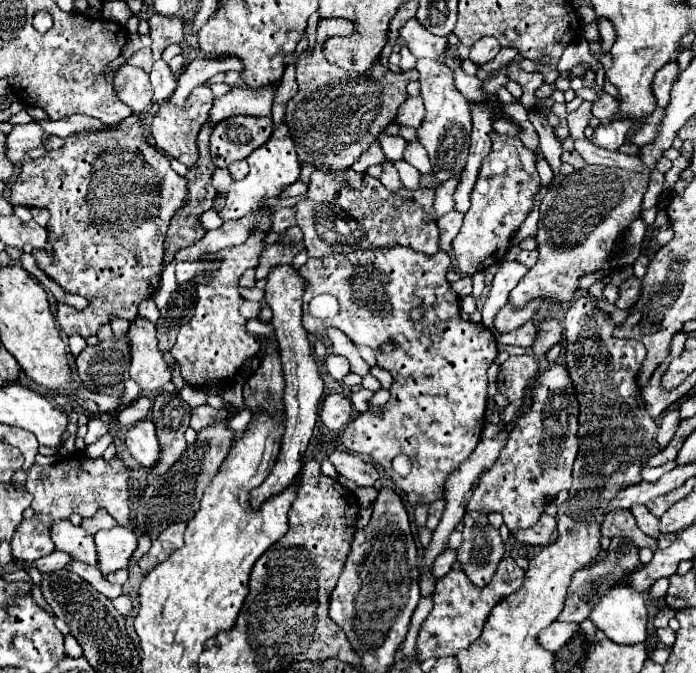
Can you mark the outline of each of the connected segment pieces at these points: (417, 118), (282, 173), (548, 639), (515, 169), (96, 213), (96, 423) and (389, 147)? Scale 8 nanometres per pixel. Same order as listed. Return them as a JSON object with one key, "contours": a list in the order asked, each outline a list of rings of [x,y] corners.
{"contours":[[[[409,97],[409,99],[399,107],[399,113],[397,113],[397,119],[395,119],[395,121],[397,121],[399,125],[417,129],[417,127],[423,123],[423,117],[425,117],[425,107],[423,107],[421,97]]],[[[285,121],[273,129],[271,137],[267,143],[263,143],[259,149],[255,149],[249,157],[247,157],[247,163],[249,163],[249,173],[243,181],[235,181],[229,185],[229,191],[227,191],[227,203],[225,207],[219,211],[219,215],[223,219],[239,219],[243,217],[245,213],[253,211],[259,207],[259,201],[261,197],[279,197],[281,189],[291,185],[297,177],[299,177],[299,159],[297,159],[297,153],[295,153],[295,145],[293,145],[293,139],[289,135],[289,127],[285,125]]],[[[555,621],[551,623],[547,629],[543,629],[539,633],[539,643],[549,649],[549,651],[559,651],[563,649],[573,637],[579,637],[581,629],[577,623],[563,623],[563,621]]],[[[493,133],[491,153],[483,159],[475,187],[471,191],[471,207],[465,213],[461,231],[451,243],[457,267],[465,275],[487,269],[503,259],[509,249],[509,239],[525,221],[533,207],[533,197],[539,191],[539,175],[535,169],[535,153],[529,151],[519,137]]],[[[137,115],[127,117],[109,131],[73,133],[65,139],[61,149],[39,159],[27,159],[21,165],[19,175],[11,185],[11,203],[47,207],[51,211],[47,243],[53,247],[53,253],[33,253],[39,269],[59,283],[63,291],[89,299],[89,307],[83,311],[59,303],[57,321],[67,335],[95,335],[97,329],[109,321],[109,315],[121,319],[137,317],[137,305],[151,297],[159,287],[167,229],[171,217],[185,205],[187,195],[187,179],[171,169],[167,155],[157,153],[157,149],[145,141]]],[[[89,419],[89,431],[87,431],[87,435],[83,437],[85,439],[85,443],[89,445],[89,443],[95,443],[99,437],[103,437],[105,433],[109,433],[109,425],[107,423],[103,423],[101,419]]],[[[381,133],[377,139],[381,139],[381,149],[387,155],[387,159],[391,159],[391,161],[401,161],[403,159],[403,153],[409,145],[403,137],[391,137],[391,135]]]]}

